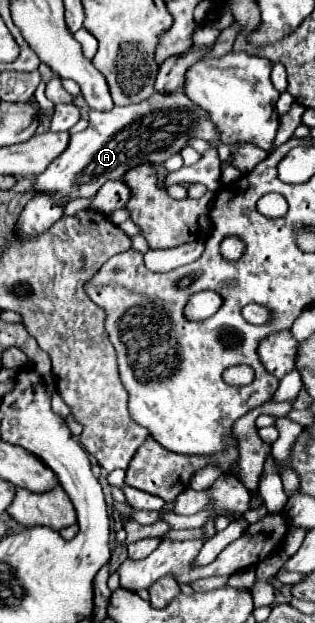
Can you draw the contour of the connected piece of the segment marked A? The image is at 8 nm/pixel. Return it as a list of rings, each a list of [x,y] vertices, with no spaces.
[[[183,89],[175,91],[175,95],[153,93],[143,103],[113,107],[109,113],[89,111],[89,127],[71,135],[63,155],[53,159],[51,165],[37,175],[33,187],[37,191],[63,195],[65,199],[93,197],[105,181],[123,177],[137,165],[165,163],[171,155],[177,155],[183,147],[187,147],[191,137],[217,143],[217,147],[223,145],[207,111],[195,107],[195,103],[183,95]]]

